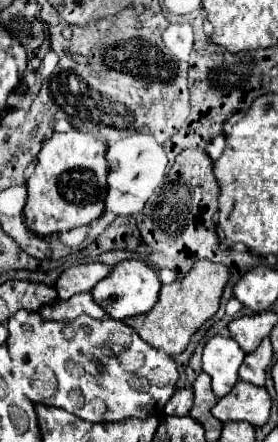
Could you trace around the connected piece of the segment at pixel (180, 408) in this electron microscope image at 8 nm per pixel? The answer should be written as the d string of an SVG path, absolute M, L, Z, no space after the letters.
M177 389L173 397L165 405L165 415L189 415L189 409L193 405L193 391L191 389Z

